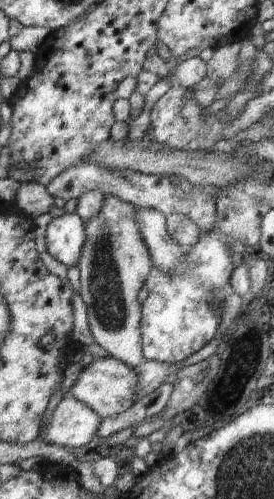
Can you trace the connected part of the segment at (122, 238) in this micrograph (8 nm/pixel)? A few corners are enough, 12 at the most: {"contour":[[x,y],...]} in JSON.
{"contour":[[137,207],[83,220],[77,288],[97,345],[135,369],[154,264]]}

